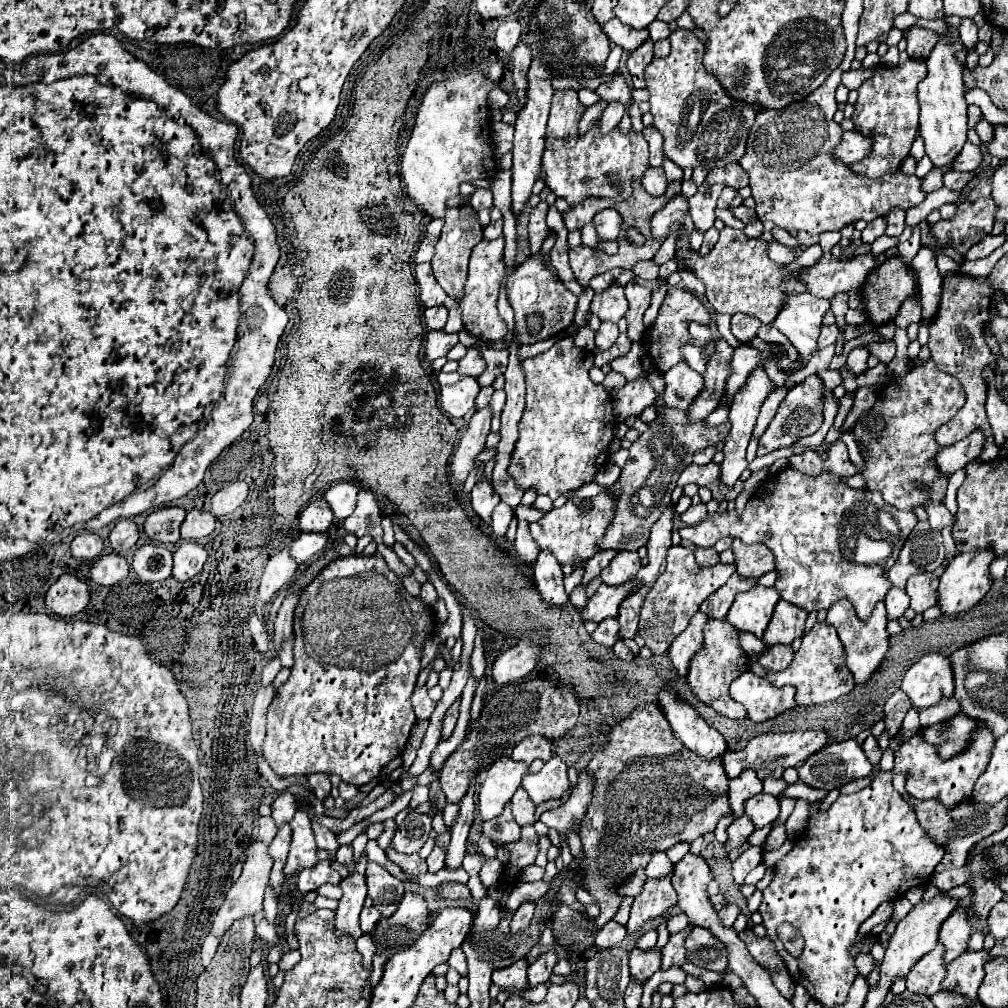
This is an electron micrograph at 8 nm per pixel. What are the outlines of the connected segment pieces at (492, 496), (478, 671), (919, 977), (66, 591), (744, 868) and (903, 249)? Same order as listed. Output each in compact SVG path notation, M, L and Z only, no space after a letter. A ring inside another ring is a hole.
M486 479L478 485L474 485L474 489L470 493L470 505L472 505L474 513L486 525L490 525L490 515L498 503L500 503L500 495L496 495L496 491L492 489L492 485Z
M478 629L474 641L474 651L470 657L470 665L472 665L472 673L476 677L476 681L480 681L480 677L484 675L486 669L486 659L484 659L483 637L481 629Z
M934 947L930 953L926 953L908 973L906 977L906 987L908 991L916 993L916 995L924 995L928 993L928 997L932 997L934 993L938 993L940 989L940 981L946 975L946 963L942 961L942 951L944 947ZM922 989L928 991L922 991Z
M62 575L46 593L46 609L58 617L80 613L88 605L88 589L74 575Z
M760 845L748 847L748 849L732 863L734 881L736 881L738 885L742 885L744 879L746 879L746 875L748 875L756 865L760 865L760 861L762 861L762 847L760 847Z
M916 227L914 229L914 233L912 233L912 237L908 239L908 241L904 241L904 243L898 243L898 255L906 261L906 263L910 263L912 261L912 257L918 253L918 249L922 247L922 243L920 243L920 229Z

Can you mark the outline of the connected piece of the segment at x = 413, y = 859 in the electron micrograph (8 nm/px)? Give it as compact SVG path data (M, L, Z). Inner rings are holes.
M390 845L388 851L386 851L386 855L388 855L388 859L390 859L392 863L396 863L396 865L398 865L404 873L408 873L408 875L422 875L422 873L428 871L428 869L426 869L426 859L422 859L418 853L400 855L400 853L394 851L394 847Z

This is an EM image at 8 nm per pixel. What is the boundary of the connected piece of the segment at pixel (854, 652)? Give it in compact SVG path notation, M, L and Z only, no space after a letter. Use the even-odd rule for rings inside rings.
M840 599L840 603L834 603L830 609L828 609L828 617L826 617L826 623L830 623L836 631L838 631L838 637L840 641L844 643L844 649L846 649L846 663L848 663L848 669L852 671L856 683L864 683L872 671L880 665L884 653L888 651L888 633L886 633L886 607L884 603L876 603L872 615L864 621L856 615L852 603L848 603L848 599Z

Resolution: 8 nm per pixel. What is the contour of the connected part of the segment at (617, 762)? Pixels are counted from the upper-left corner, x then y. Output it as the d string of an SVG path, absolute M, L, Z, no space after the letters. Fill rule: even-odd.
M640 703L626 719L618 721L618 723L610 729L610 733L606 735L606 743L604 743L602 747L596 747L596 749L594 749L588 769L596 775L596 785L594 785L592 803L590 803L586 815L584 815L584 821L582 821L582 825L580 825L580 831L578 831L578 835L580 835L580 839L582 839L582 845L584 845L584 857L580 859L580 877L582 877L582 887L594 897L594 901L596 901L598 907L600 907L600 915L598 915L596 923L602 927L602 925L606 925L606 923L616 915L616 911L618 911L618 907L620 907L620 903L622 903L622 895L618 893L620 887L622 887L622 883L624 883L630 875L634 875L634 871L646 867L648 861L650 861L650 857L652 857L656 851L666 851L666 849L670 849L672 845L676 845L676 843L680 843L680 841L682 841L682 843L692 843L696 837L714 831L718 819L720 819L722 815L726 815L726 813L732 813L732 809L730 809L730 805L728 805L728 777L726 777L726 773L724 773L724 769L722 769L720 759L712 759L712 763L708 763L706 759L700 759L700 755L688 751L688 749L672 735L670 725L666 723L666 717L662 715L662 709L660 709L656 703Z

